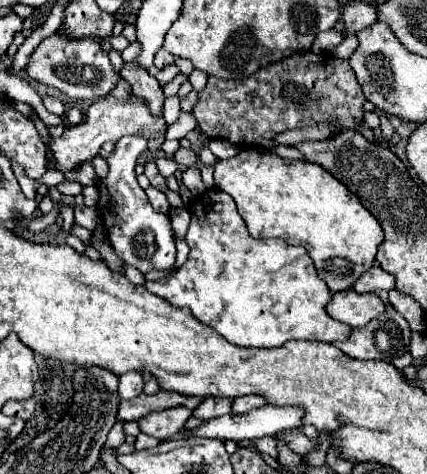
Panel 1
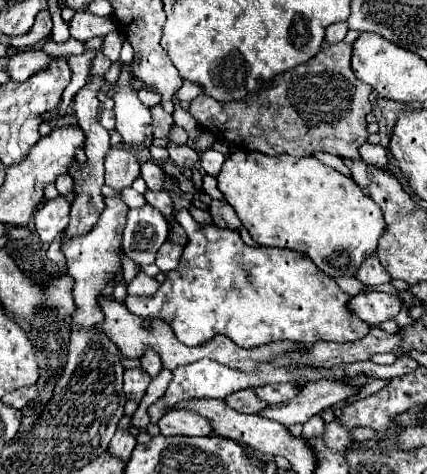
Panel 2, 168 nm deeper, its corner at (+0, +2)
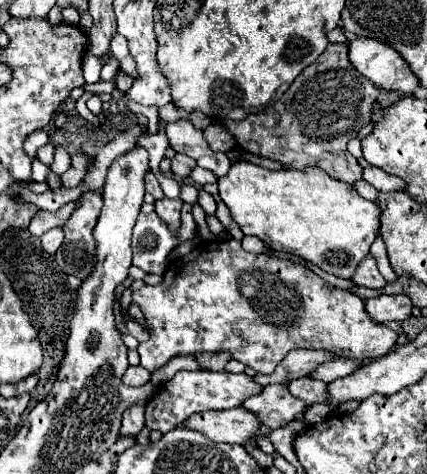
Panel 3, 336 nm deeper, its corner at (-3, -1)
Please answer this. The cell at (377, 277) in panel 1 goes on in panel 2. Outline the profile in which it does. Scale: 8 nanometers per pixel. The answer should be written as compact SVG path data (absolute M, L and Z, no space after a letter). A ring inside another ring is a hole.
M370 255L362 267L356 271L356 277L364 283L364 285L370 285L370 287L376 287L376 285L382 285L382 283L390 283L390 275L386 273L386 269L380 265L378 257L376 255Z

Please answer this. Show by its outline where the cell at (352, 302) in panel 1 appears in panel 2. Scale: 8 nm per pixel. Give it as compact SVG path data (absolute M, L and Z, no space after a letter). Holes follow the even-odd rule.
M368 291L368 293L358 293L350 301L350 309L368 325L380 325L398 315L398 311L402 309L402 301L388 293Z

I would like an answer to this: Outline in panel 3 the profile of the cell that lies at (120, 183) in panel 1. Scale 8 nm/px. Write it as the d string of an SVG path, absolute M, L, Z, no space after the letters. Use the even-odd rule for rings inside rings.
M191 204L183 206L183 226L181 234L171 234L165 222L155 214L139 214L137 224L133 228L133 266L149 274L163 274L167 268L167 254L179 246L181 242L189 240L195 232L195 220L191 216Z

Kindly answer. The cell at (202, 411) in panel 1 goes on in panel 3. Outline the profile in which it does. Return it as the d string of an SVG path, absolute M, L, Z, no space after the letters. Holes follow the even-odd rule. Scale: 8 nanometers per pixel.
M271 384L271 386L265 386L261 394L247 398L243 402L243 408L253 412L259 418L259 422L263 422L271 430L275 430L275 428L291 422L295 416L303 414L307 404L293 398L289 394L287 386Z

